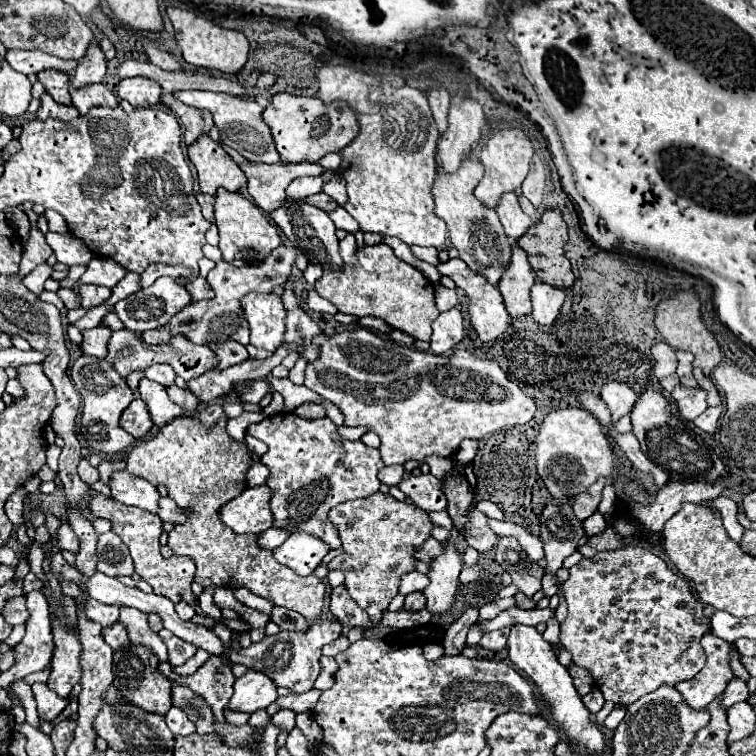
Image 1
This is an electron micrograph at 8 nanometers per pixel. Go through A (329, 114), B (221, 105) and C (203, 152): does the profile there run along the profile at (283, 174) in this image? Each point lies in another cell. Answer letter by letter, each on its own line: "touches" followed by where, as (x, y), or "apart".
A: touches (298, 163)
B: touches (265, 163)
C: touches (245, 174)

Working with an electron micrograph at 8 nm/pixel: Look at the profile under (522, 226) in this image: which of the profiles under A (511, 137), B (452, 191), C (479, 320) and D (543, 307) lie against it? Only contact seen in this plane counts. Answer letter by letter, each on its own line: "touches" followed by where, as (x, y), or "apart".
A: touches (502, 195)
B: touches (502, 226)
C: apart
D: apart

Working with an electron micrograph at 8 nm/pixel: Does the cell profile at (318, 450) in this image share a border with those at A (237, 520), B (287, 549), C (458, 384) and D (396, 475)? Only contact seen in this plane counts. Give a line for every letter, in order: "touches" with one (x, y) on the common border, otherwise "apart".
A: touches (268, 503)
B: touches (313, 536)
C: touches (381, 457)
D: touches (378, 476)

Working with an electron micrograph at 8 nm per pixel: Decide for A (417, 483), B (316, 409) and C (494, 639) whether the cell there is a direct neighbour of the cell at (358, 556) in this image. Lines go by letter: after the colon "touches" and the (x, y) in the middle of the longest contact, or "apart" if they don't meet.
A: touches (417, 505)
B: apart
C: apart

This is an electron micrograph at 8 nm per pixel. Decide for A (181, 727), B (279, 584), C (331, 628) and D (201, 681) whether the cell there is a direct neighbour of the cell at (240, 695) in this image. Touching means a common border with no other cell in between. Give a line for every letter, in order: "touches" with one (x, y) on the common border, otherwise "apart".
A: apart
B: apart
C: touches (265, 674)
D: touches (232, 694)

